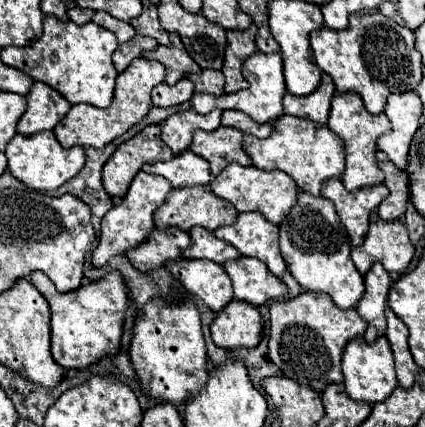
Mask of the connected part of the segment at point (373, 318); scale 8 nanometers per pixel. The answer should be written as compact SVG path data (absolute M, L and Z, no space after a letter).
M374 264L370 272L364 276L366 294L356 306L356 312L366 320L368 328L364 334L366 342L374 342L386 332L386 296L390 292L390 276L382 268L382 264Z

